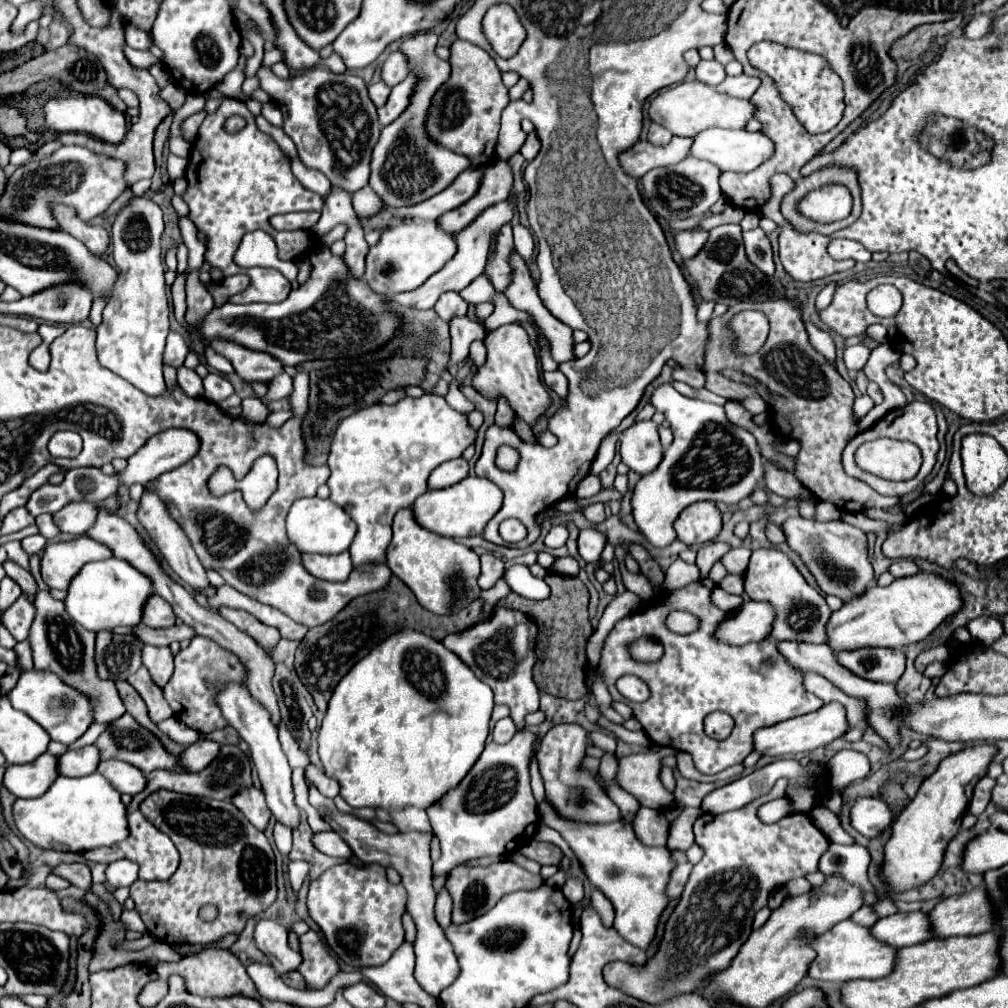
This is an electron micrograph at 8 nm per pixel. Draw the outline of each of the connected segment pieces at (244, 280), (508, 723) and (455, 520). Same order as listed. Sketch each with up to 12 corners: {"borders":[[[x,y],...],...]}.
{"borders":[[[245,274],[207,282],[205,288],[215,306],[229,302],[233,294],[249,286]],[[507,716],[493,728],[493,740],[505,744],[513,738],[517,728]],[[485,478],[429,490],[417,522],[441,536],[477,536],[503,492]]]}

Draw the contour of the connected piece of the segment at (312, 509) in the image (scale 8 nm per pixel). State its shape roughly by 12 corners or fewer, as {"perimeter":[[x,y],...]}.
{"perimeter":[[301,498],[287,536],[309,554],[345,552],[357,524],[331,500]]}

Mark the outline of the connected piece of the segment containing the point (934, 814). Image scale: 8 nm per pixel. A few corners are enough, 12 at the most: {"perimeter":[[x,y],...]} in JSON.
{"perimeter":[[991,742],[941,760],[895,820],[893,890],[935,876],[987,774]]}

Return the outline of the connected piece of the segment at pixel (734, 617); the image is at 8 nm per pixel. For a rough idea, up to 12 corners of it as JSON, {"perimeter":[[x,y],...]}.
{"perimeter":[[745,600],[719,626],[717,638],[733,646],[771,634],[775,608]]}

